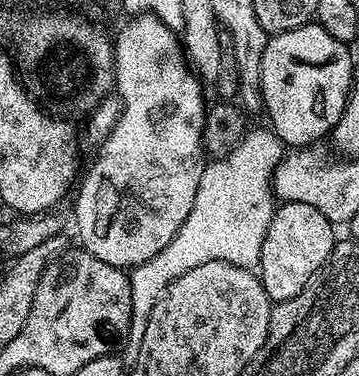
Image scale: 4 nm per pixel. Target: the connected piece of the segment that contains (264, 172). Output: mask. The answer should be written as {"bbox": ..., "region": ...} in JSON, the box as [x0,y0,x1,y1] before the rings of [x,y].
{"bbox":[129,128,287,343],"region":[[[250,128],[226,157],[218,157],[206,164],[203,179],[199,179],[199,191],[195,191],[195,203],[191,203],[191,215],[183,219],[183,227],[179,227],[175,239],[171,239],[159,255],[147,259],[142,265],[132,266],[129,273],[133,307],[130,342],[139,343],[143,339],[155,303],[159,303],[169,284],[179,275],[187,275],[191,267],[212,261],[226,261],[244,269],[260,266],[263,239],[275,208],[273,172],[287,152],[279,135],[272,128],[264,128]]]}

